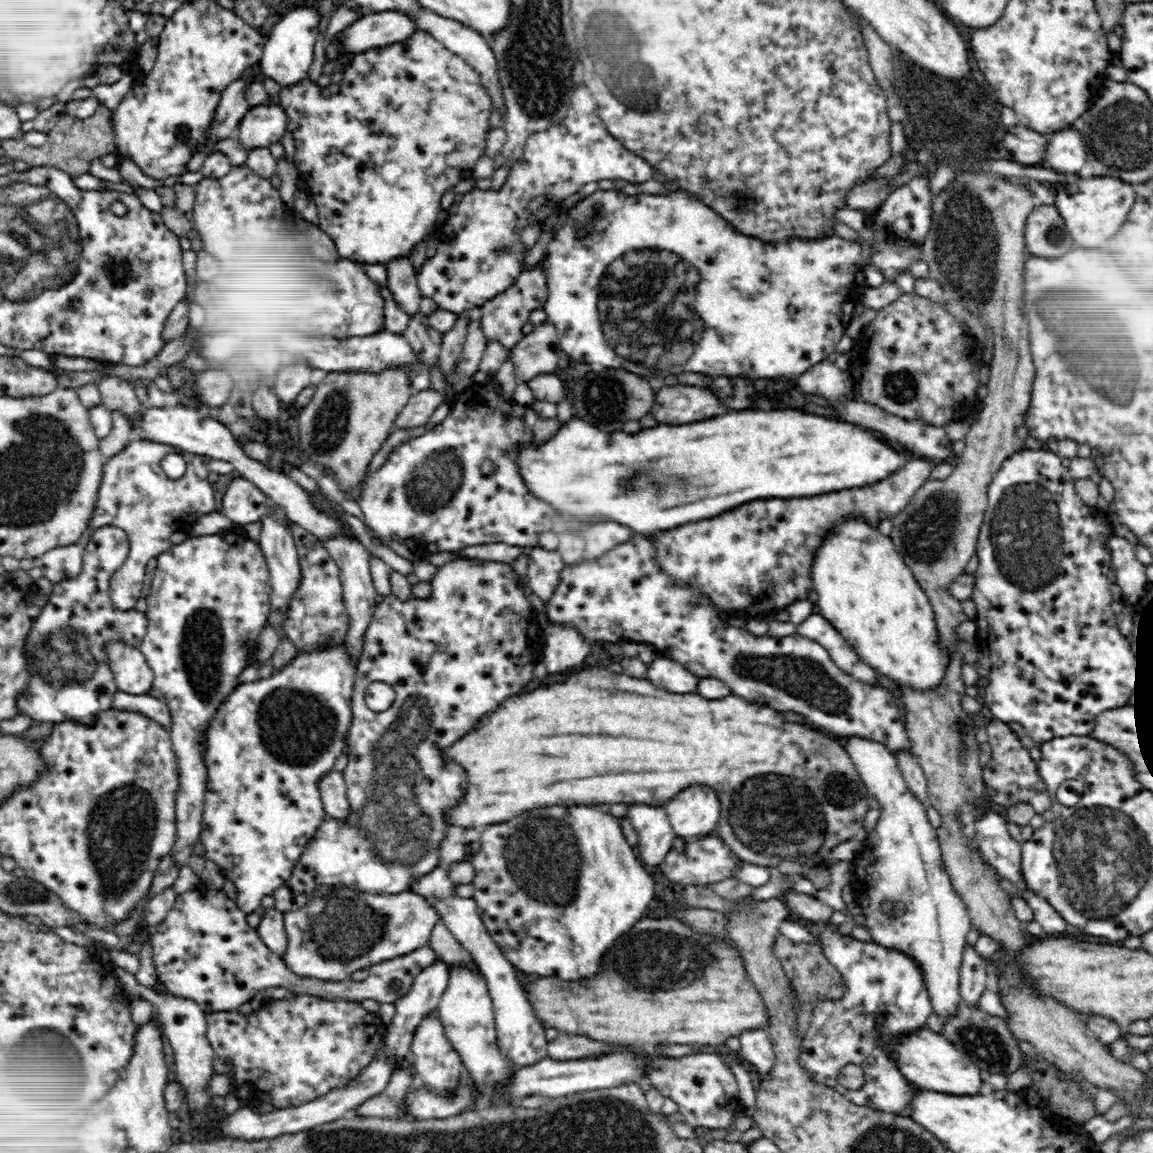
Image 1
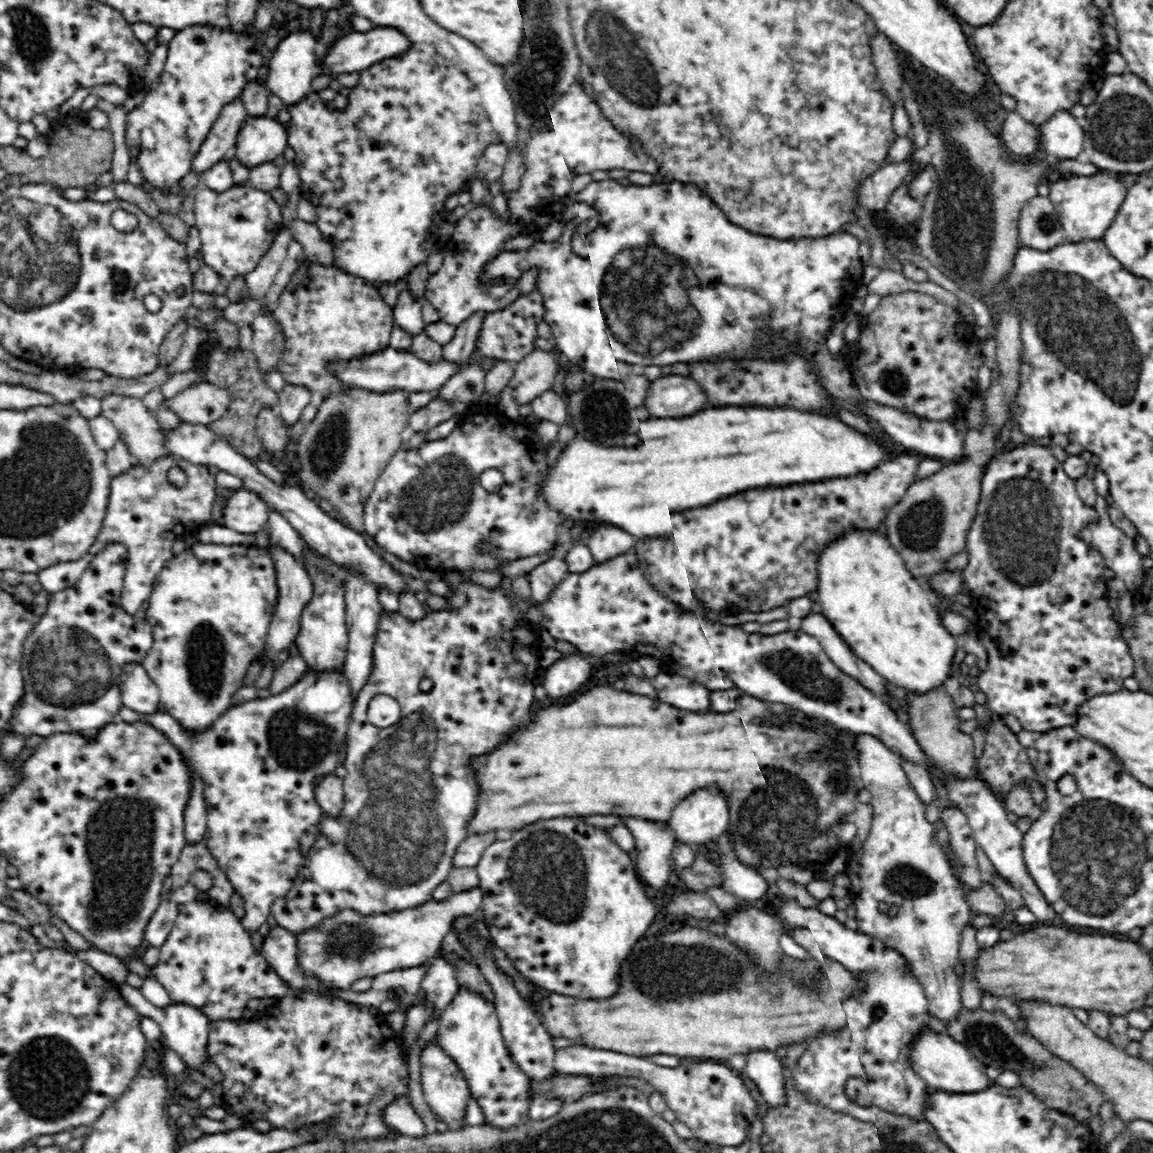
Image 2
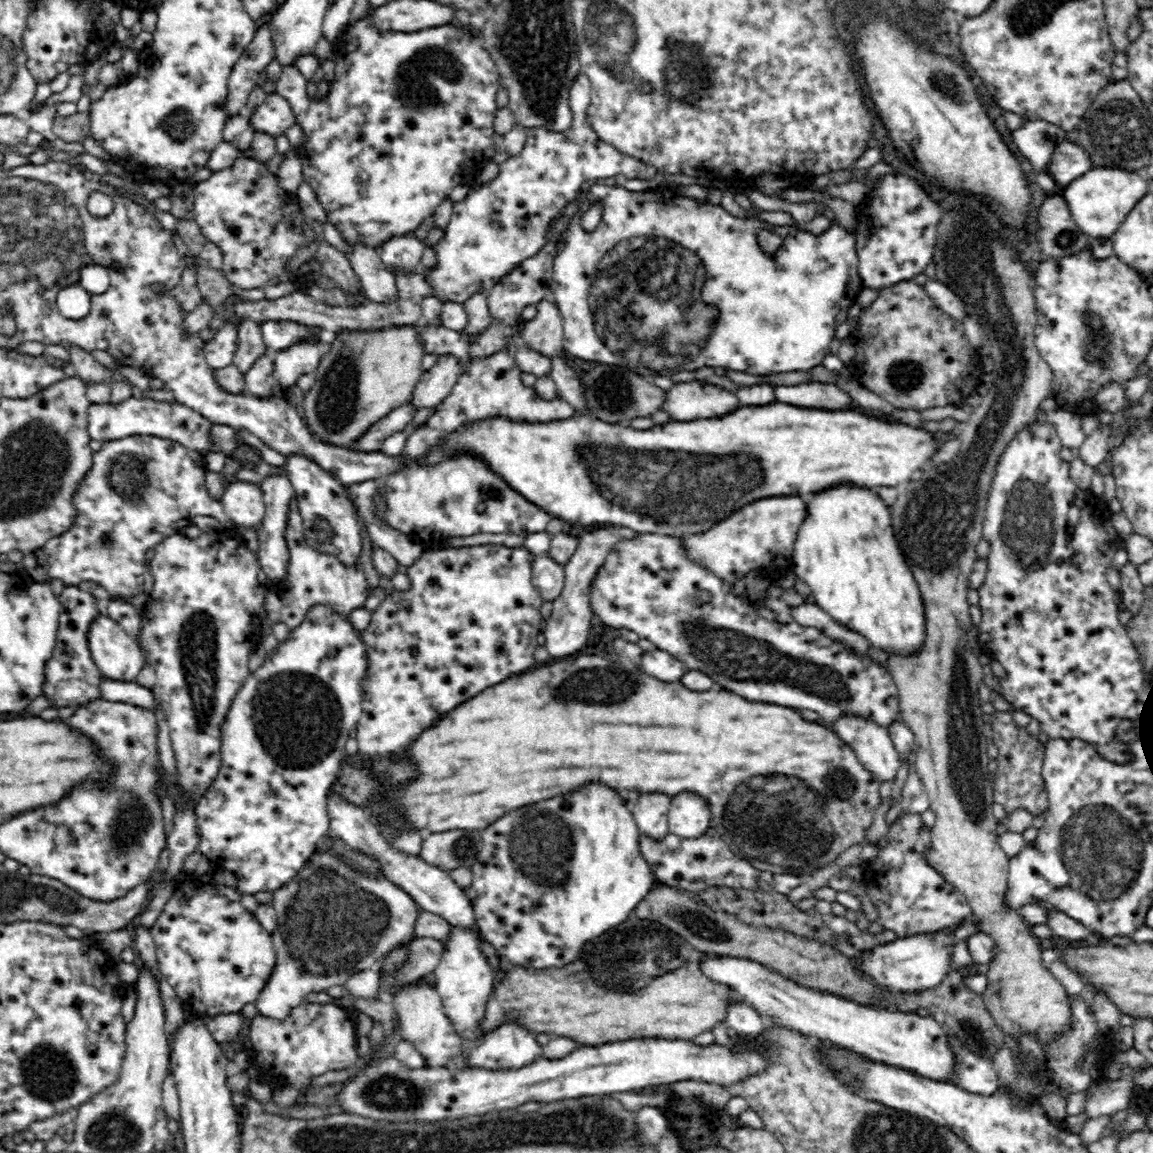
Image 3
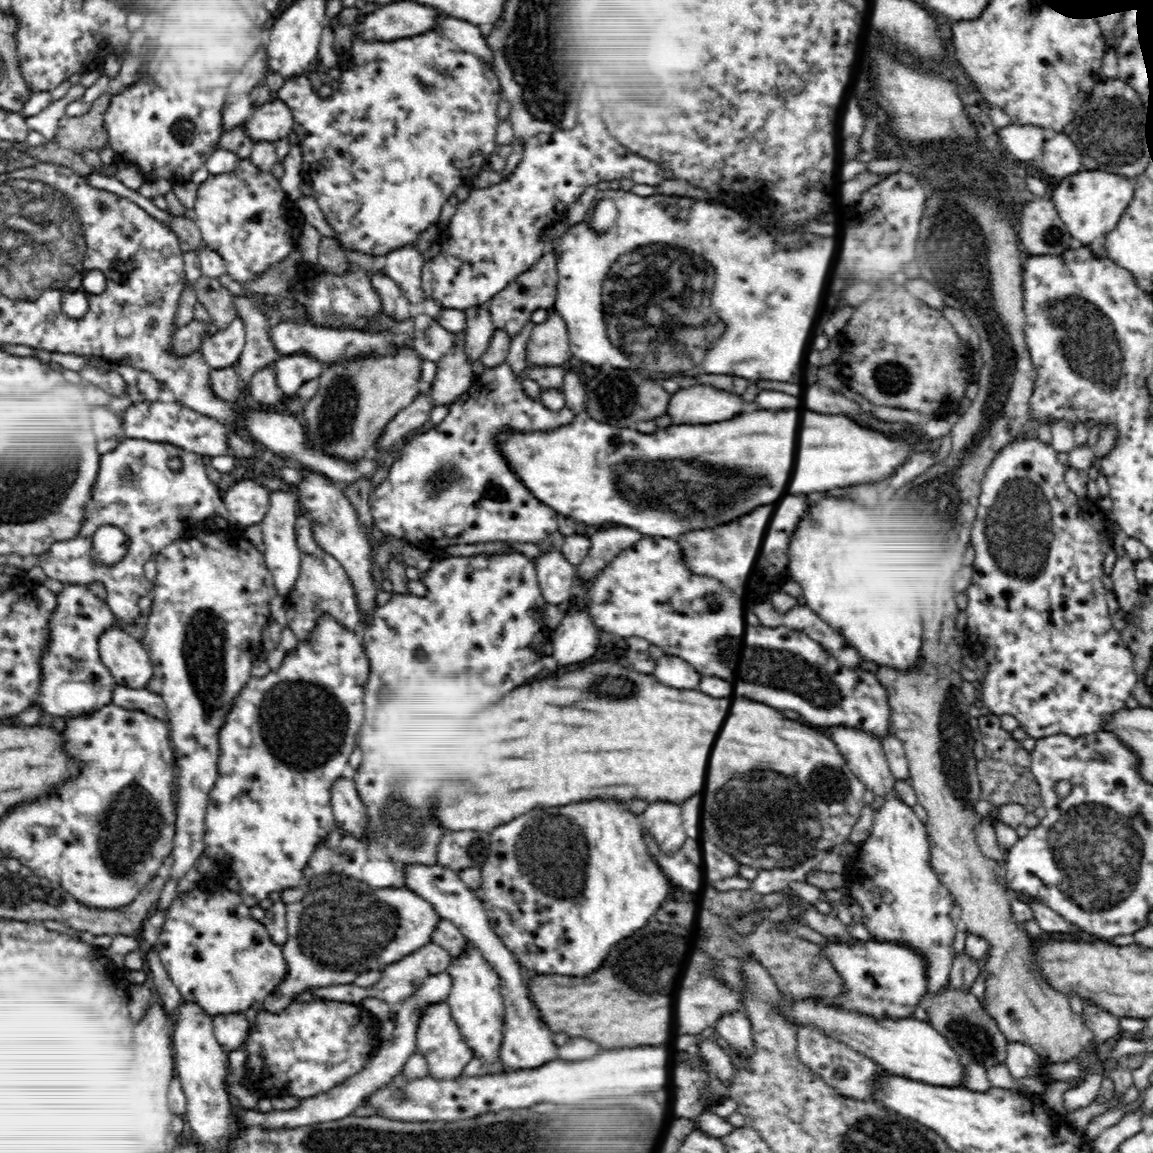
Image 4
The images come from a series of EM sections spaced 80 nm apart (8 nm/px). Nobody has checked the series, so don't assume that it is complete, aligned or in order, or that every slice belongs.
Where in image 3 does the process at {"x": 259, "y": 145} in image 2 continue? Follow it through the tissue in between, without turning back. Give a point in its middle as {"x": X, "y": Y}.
{"x": 275, "y": 116}

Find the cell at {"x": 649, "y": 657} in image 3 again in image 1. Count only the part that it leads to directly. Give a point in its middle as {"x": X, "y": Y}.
{"x": 667, "y": 675}

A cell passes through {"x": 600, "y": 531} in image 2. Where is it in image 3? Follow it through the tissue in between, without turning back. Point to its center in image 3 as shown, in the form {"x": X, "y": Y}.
{"x": 567, "y": 630}

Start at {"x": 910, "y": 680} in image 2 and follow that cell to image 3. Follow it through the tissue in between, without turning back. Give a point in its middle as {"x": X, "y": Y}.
{"x": 847, "y": 552}

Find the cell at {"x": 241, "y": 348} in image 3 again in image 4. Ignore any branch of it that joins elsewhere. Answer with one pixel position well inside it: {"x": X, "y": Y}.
{"x": 259, "y": 352}

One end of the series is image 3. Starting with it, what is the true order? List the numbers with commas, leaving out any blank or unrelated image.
3, 4, 1, 2

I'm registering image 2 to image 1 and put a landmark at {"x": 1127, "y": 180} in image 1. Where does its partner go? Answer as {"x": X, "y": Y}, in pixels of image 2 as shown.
{"x": 1124, "y": 170}

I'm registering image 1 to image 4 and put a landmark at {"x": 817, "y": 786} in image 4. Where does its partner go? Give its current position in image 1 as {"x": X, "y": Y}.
{"x": 827, "y": 788}

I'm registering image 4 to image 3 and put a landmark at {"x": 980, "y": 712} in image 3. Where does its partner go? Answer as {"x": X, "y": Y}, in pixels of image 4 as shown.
{"x": 970, "y": 710}

